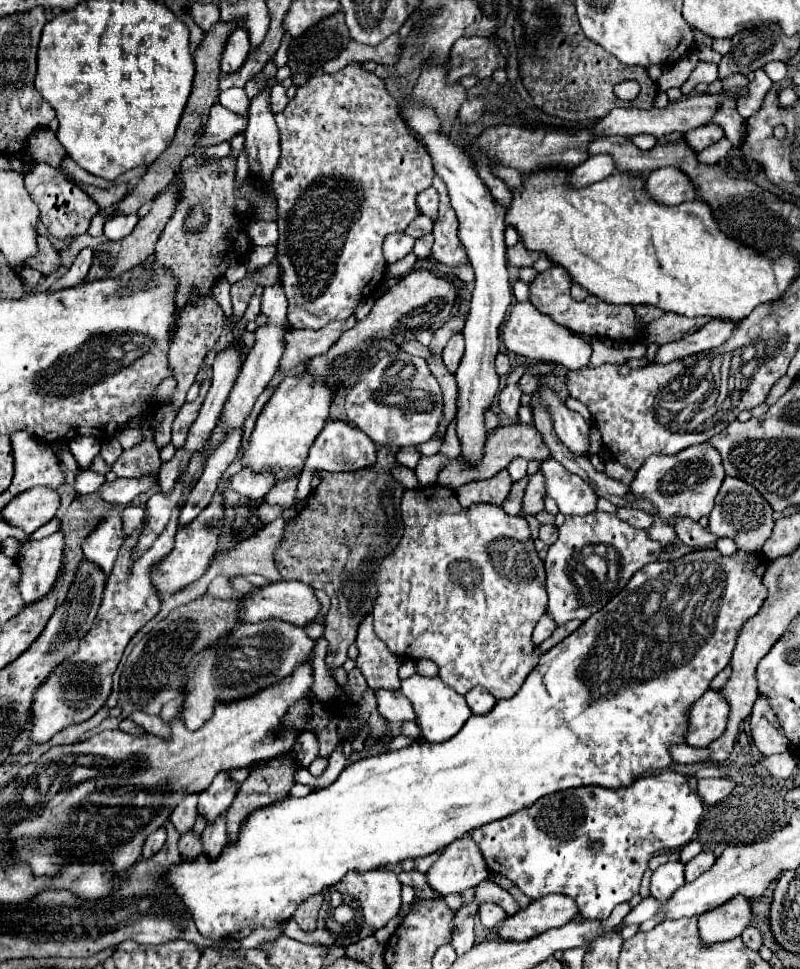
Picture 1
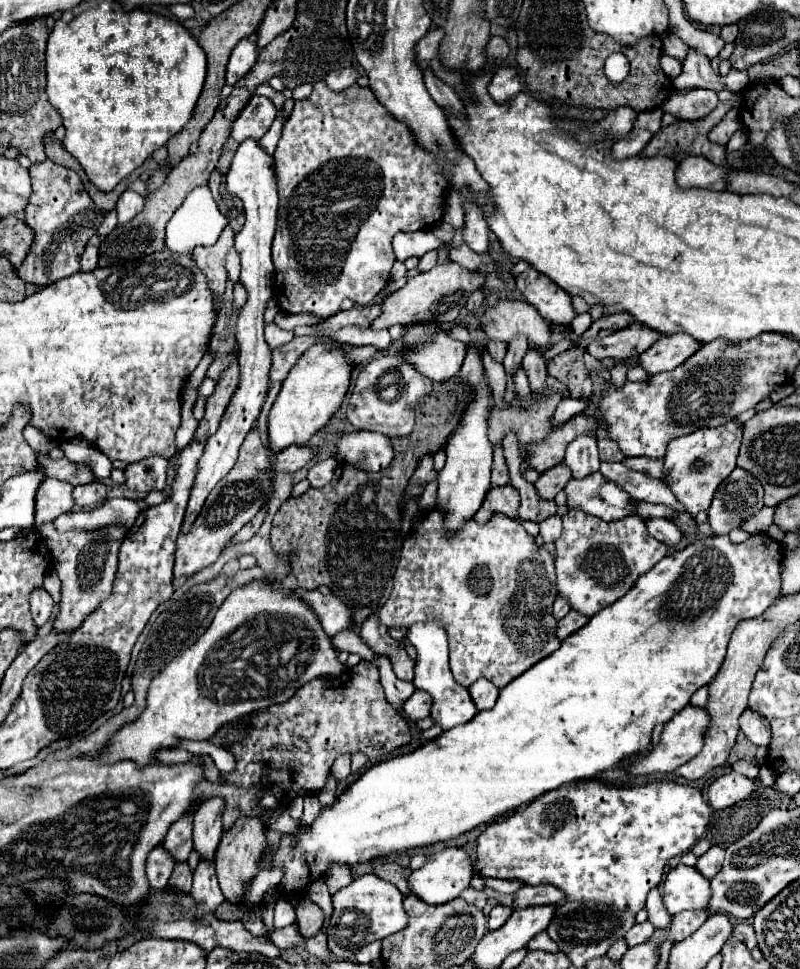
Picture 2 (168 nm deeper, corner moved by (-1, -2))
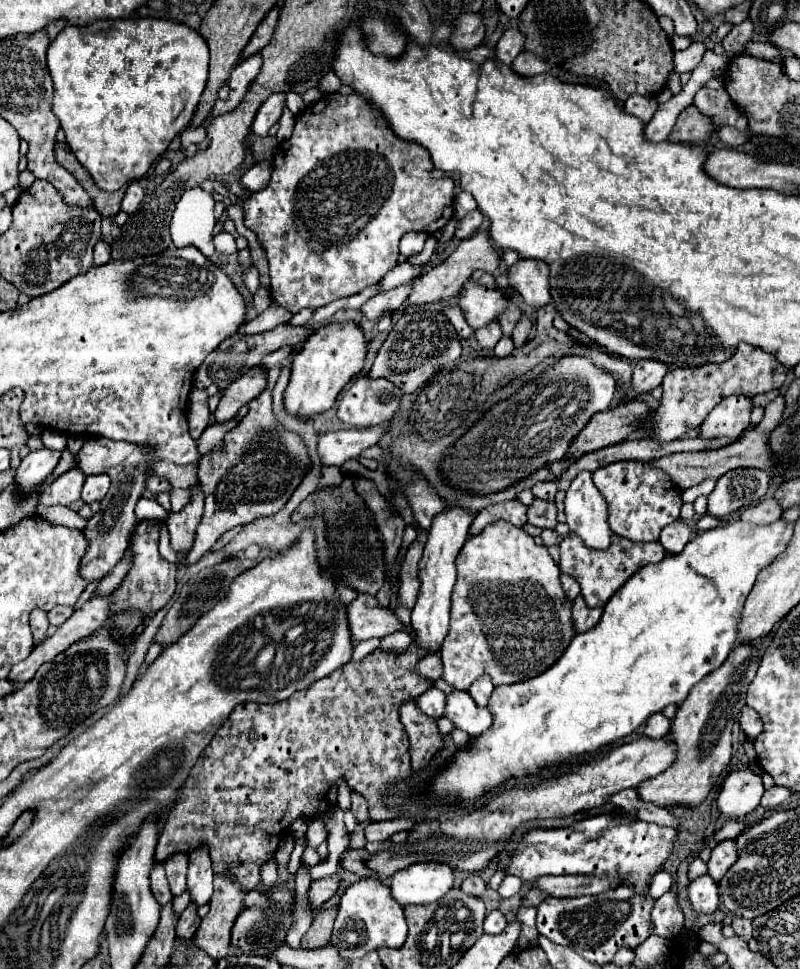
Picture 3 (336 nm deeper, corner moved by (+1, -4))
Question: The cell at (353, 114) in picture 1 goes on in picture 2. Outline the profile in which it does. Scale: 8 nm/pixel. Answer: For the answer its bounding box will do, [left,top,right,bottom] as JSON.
[272,82,450,316]

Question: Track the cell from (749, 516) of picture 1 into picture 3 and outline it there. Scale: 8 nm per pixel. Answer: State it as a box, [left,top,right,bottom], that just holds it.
[708,468,770,518]

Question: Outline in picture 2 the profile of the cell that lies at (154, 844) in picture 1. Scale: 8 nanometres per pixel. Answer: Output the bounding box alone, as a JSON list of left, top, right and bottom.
[146,846,174,890]

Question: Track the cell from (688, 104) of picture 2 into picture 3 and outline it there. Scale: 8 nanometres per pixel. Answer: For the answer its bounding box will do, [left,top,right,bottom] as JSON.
[694,88,748,132]

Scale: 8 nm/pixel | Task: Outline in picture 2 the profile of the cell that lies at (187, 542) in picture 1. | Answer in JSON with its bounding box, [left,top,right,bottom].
[174,426,274,576]

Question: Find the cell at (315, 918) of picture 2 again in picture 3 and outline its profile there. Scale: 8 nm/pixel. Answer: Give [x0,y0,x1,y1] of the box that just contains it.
[302,904,336,948]

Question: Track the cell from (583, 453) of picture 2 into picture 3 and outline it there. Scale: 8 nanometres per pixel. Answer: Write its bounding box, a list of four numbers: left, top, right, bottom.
[566,472,612,550]

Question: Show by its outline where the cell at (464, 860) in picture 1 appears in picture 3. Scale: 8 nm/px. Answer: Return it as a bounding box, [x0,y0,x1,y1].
[392,862,454,904]

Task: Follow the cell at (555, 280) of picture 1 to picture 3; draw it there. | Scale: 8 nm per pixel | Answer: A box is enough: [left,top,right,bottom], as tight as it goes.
[508,260,552,308]

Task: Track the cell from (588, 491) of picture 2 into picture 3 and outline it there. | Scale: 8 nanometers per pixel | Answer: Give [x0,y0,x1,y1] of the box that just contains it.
[592,462,680,542]

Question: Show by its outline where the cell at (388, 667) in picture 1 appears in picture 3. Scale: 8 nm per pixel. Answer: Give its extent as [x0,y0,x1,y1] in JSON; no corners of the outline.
[400,700,442,770]

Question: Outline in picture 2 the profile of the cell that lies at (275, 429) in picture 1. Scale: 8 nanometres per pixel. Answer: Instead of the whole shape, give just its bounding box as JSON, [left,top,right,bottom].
[268,342,352,452]

